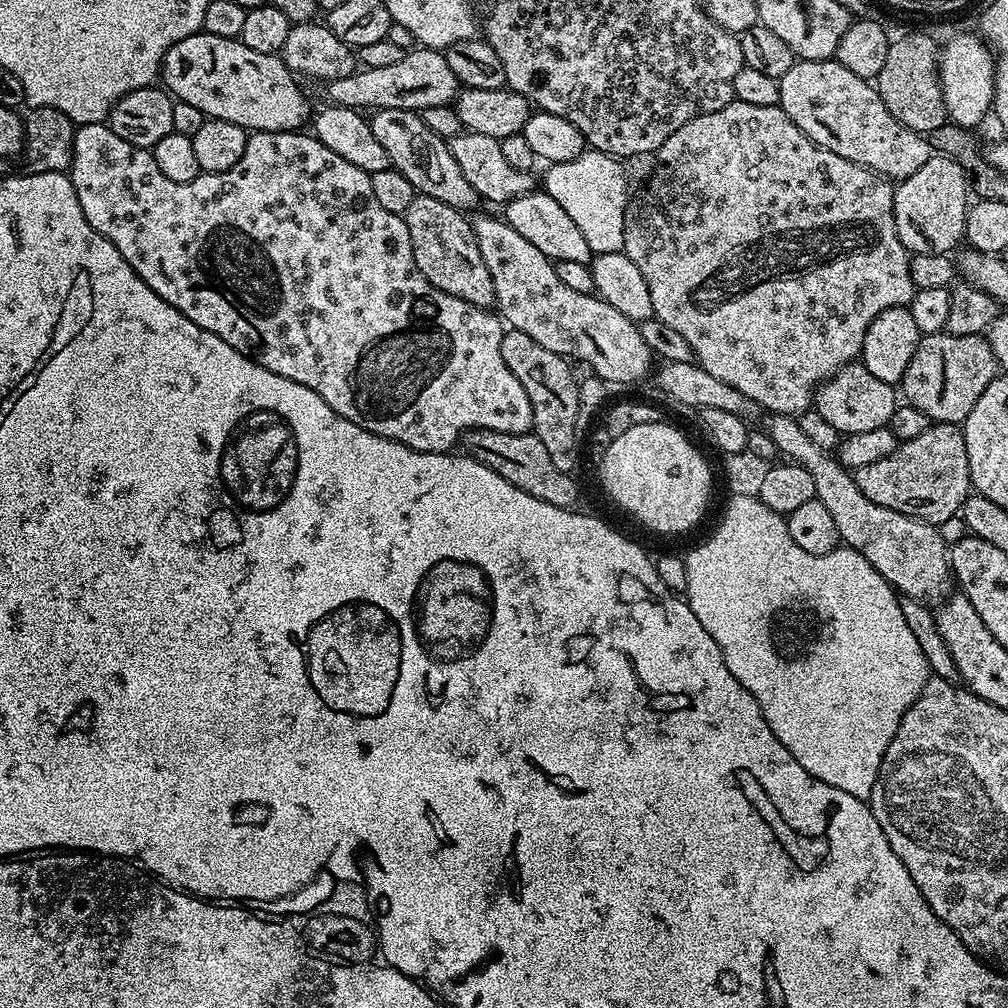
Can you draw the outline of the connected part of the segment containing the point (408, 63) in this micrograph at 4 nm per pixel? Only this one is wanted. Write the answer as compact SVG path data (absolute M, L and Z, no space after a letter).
M417 46L405 51L395 66L378 66L354 71L349 77L327 81L328 100L343 108L375 110L393 108L420 113L430 106L446 106L455 101L462 85L450 70L450 65L439 48Z

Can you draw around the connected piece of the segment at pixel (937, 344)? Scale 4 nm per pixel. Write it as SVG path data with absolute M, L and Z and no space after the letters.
M947 330L929 336L921 335L920 345L914 350L914 358L910 358L910 366L902 381L902 396L907 403L927 414L929 421L960 426L970 414L970 410L974 410L974 402L982 398L982 390L986 390L986 386L990 386L990 382L994 382L997 375L998 365L994 350L990 350L983 335L955 336Z

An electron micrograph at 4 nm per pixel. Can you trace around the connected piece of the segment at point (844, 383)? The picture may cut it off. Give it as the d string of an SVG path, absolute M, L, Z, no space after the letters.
M853 362L839 368L814 392L814 411L822 414L822 418L826 418L826 422L830 422L836 432L849 436L891 425L896 407L897 389L882 382L882 378L874 378L874 374L870 374L862 362Z

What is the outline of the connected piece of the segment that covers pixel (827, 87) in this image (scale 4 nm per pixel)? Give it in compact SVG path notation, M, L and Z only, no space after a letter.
M835 58L797 59L780 80L778 107L818 147L838 154L838 158L866 166L893 182L910 178L910 174L926 166L934 154L927 135L902 126L902 122L886 110L886 102L882 102L875 87L858 78L858 74L850 74Z

